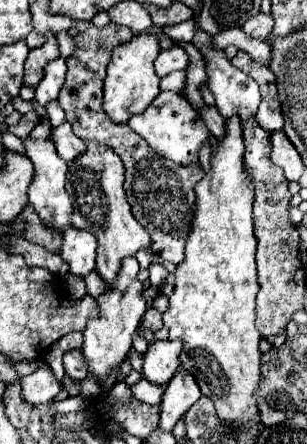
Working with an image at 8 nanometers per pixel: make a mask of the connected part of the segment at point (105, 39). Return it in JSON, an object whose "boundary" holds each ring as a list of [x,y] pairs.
{"boundary":[[[109,22],[103,28],[89,24],[85,32],[79,32],[75,40],[75,52],[67,58],[67,76],[59,92],[57,102],[65,110],[67,122],[71,122],[75,136],[83,140],[97,140],[111,146],[125,164],[125,192],[131,204],[133,216],[151,236],[151,250],[171,264],[183,262],[185,238],[195,214],[195,184],[205,176],[199,164],[175,164],[169,158],[153,152],[139,134],[135,134],[129,124],[113,122],[103,110],[103,80],[105,68],[111,58],[111,50],[133,38],[133,32],[125,26]]]}

